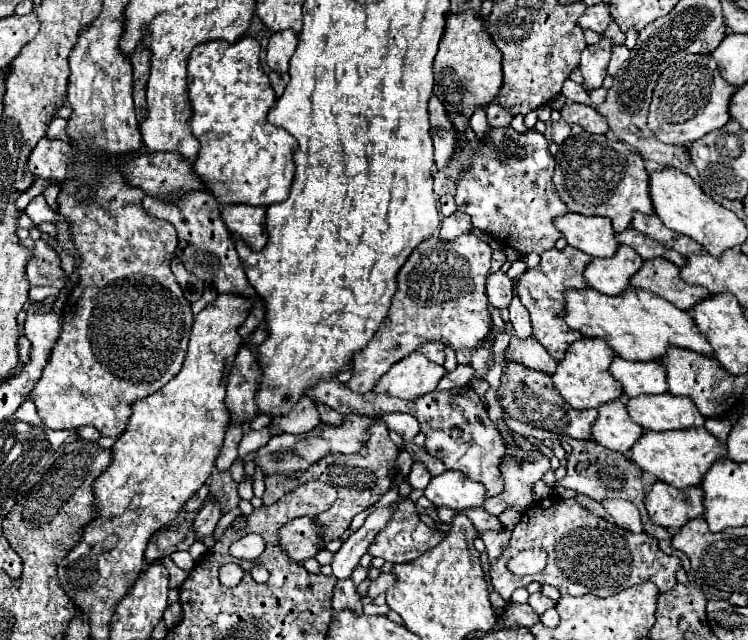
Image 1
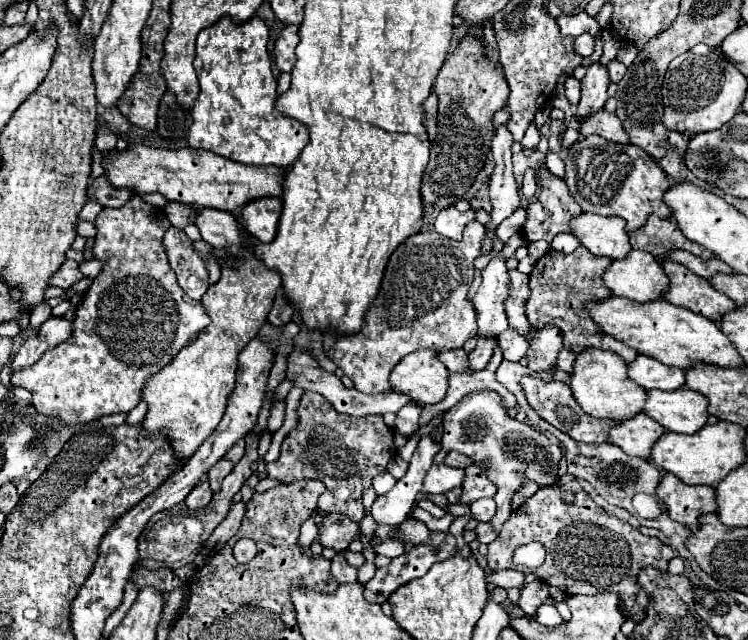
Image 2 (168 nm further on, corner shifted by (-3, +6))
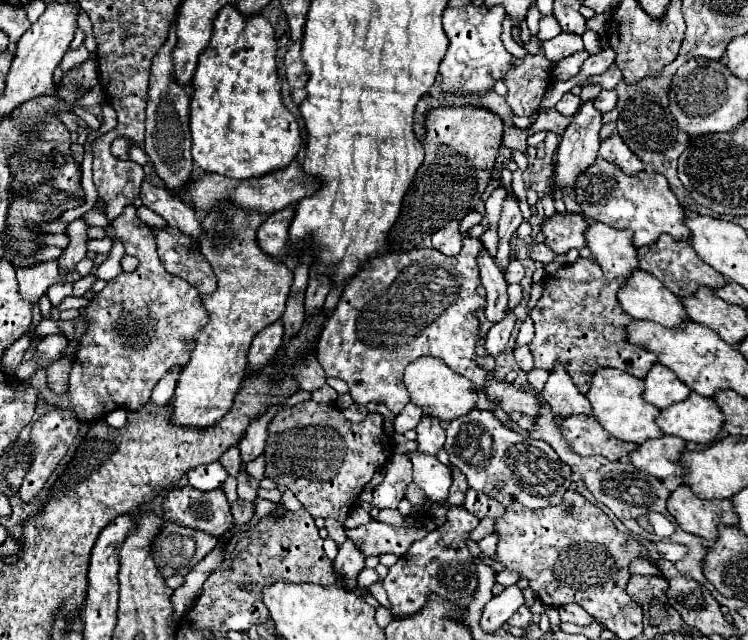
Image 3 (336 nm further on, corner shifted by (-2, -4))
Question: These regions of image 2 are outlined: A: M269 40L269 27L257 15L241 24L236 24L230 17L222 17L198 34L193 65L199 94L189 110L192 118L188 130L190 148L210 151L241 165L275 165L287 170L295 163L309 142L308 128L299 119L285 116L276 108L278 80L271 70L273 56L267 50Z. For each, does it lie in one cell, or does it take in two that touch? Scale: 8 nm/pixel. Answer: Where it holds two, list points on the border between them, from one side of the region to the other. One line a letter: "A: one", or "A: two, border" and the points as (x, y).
A: one

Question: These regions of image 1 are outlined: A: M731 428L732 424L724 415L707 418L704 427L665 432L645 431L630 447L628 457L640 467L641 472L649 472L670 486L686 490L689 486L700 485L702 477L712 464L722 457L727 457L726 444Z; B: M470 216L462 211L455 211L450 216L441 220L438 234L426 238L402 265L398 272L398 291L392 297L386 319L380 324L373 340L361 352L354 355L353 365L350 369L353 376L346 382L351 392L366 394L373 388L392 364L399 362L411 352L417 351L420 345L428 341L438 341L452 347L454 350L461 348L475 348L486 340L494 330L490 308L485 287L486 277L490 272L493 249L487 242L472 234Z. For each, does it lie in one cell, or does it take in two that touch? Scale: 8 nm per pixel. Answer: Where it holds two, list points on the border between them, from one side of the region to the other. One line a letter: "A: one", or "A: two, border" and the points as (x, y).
A: two, border (704, 427), (721, 443), (725, 444)
B: two, border (470, 233), (461, 233), (454, 239), (443, 239), (438, 234)

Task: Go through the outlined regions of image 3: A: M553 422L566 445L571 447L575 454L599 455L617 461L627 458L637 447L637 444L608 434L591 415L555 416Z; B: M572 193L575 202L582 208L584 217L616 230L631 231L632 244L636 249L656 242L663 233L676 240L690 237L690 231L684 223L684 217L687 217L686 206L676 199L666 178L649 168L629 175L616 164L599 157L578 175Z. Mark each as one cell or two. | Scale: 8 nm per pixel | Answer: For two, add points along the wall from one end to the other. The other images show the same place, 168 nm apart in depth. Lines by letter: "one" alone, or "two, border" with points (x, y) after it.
A: one
B: one

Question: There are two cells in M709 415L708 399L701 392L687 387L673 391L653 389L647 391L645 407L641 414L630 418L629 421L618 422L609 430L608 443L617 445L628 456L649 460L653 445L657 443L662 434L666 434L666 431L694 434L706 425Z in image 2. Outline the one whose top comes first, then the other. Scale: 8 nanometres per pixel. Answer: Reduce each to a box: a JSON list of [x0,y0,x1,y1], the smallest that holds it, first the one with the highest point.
[[643,387,708,434],[608,412,666,460]]

